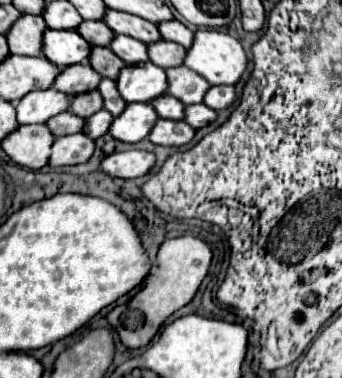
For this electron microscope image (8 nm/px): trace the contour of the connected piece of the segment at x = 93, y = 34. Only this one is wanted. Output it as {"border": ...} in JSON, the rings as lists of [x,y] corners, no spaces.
{"border":[[[84,20],[84,22],[76,28],[76,32],[78,32],[86,42],[90,42],[92,46],[108,46],[108,42],[114,38],[114,32],[108,30],[108,26],[106,26],[102,20],[98,20],[98,22],[94,22],[94,20]]]}

